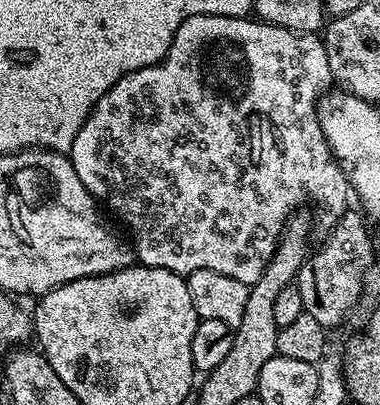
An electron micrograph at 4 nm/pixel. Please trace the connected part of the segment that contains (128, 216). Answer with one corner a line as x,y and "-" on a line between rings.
190,16
178,28
168,49
168,57
162,59
157,66
138,68
122,76
101,96
82,128
78,128
78,136
74,136
70,151
72,167
74,172
78,172
78,180
82,180
97,203
105,207
108,205
124,221
123,229
132,243
139,265
166,268
185,276
199,270
222,272
222,276
234,276
234,280
242,280
242,284
250,287
256,283
258,276
262,276
266,264
274,256
288,219
308,204
304,202
317,202
332,220
341,218
344,211
349,209
348,177
332,154
332,148
322,130
318,109
322,95
333,82
330,64
326,60
324,39
319,33
295,34
292,30
278,28
252,16

